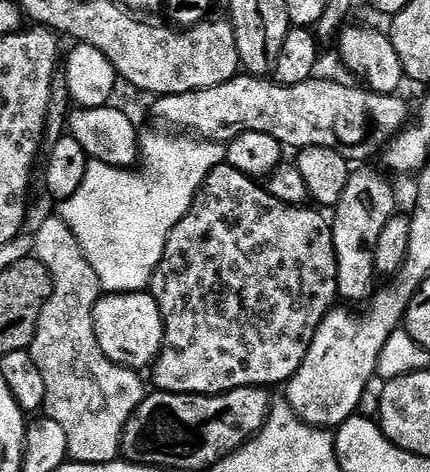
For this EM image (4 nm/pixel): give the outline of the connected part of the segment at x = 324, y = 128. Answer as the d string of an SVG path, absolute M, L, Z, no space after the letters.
M239 73L234 78L224 81L218 87L209 87L203 91L189 91L179 95L163 95L157 100L154 115L179 127L179 132L193 133L203 140L212 143L230 144L237 135L246 131L268 133L283 148L301 149L303 147L327 147L336 149L345 159L370 159L374 154L381 152L386 144L407 126L406 103L401 94L378 95L365 86L349 87L346 83L337 83L334 79L315 77L304 81L300 85L283 87L266 77L255 77Z

